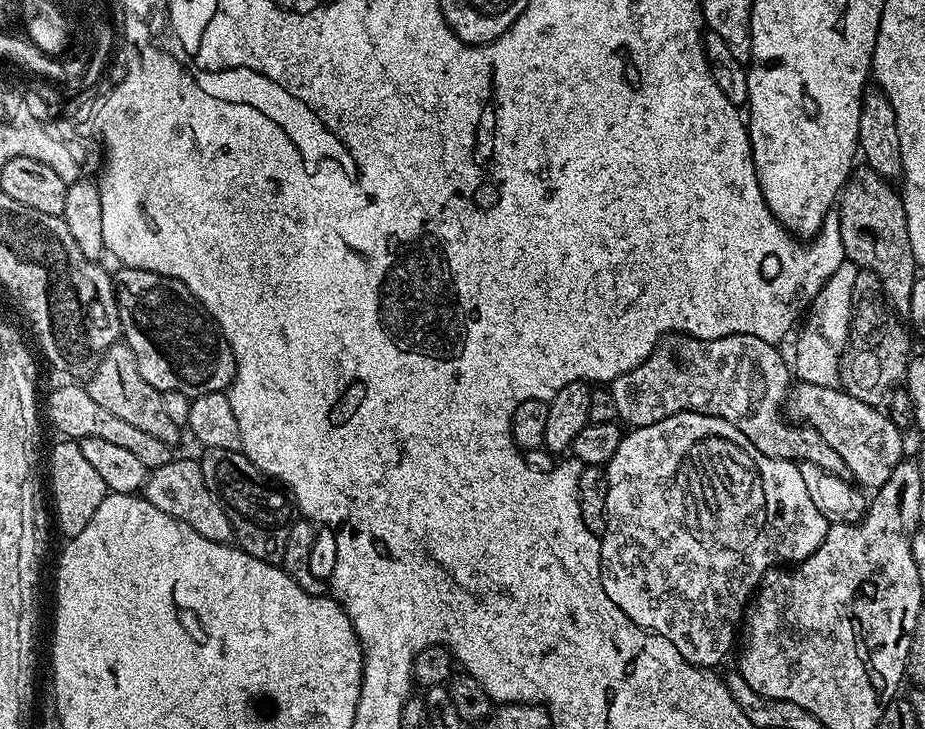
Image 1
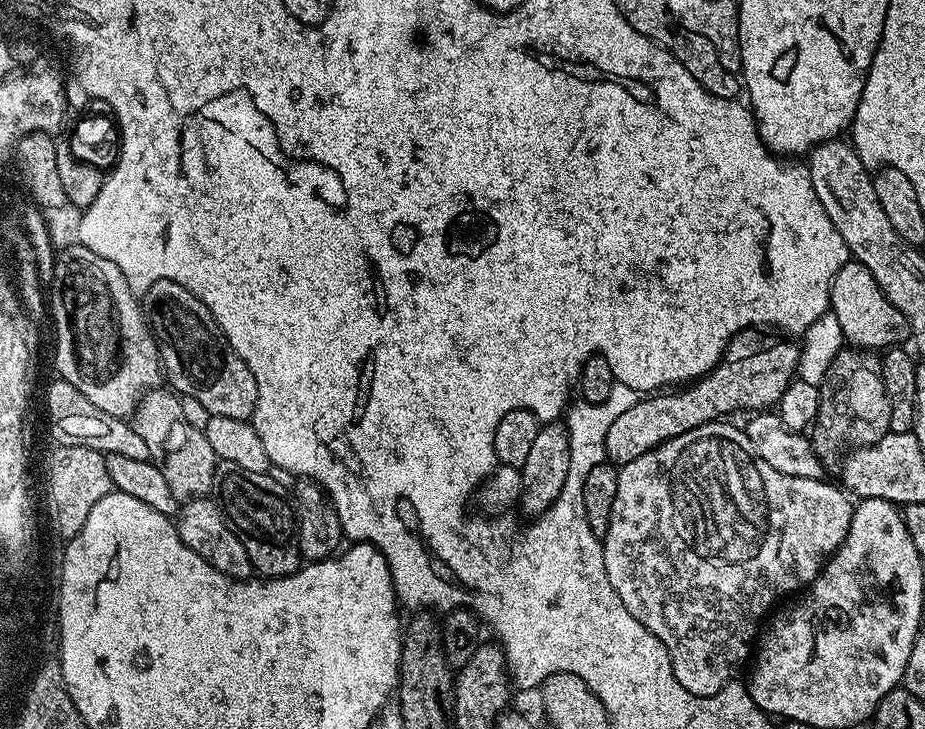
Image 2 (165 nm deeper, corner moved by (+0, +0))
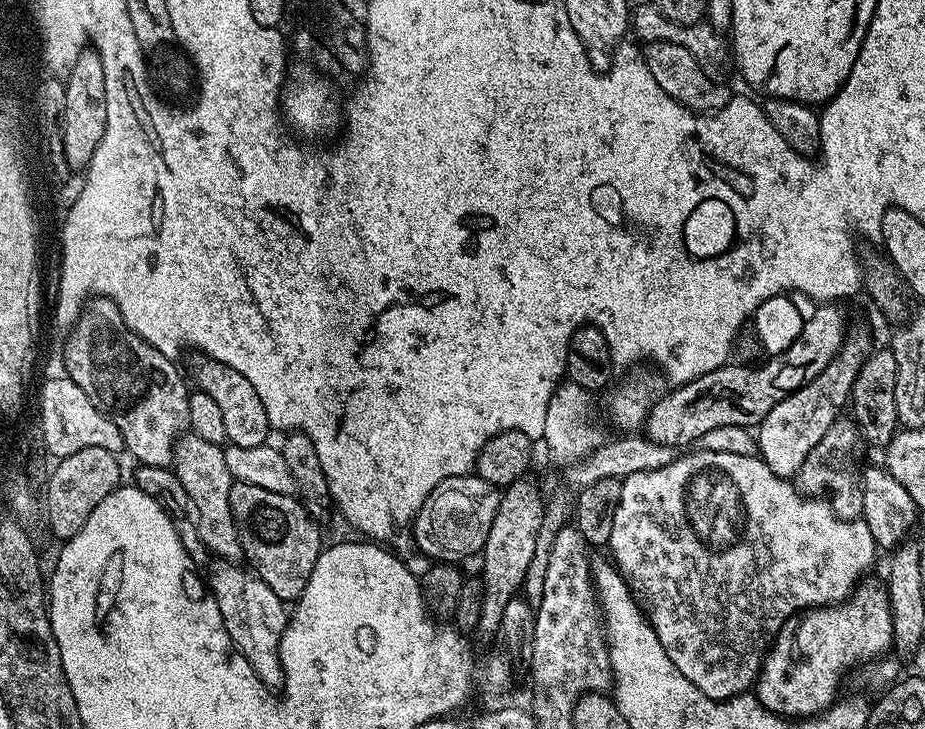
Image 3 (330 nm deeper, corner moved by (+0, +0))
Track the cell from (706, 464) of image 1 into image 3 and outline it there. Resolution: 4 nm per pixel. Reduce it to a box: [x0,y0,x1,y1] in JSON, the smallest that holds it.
[607,448,878,700]

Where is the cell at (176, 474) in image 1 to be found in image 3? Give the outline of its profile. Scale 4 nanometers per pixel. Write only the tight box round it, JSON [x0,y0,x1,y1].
[206,558,290,689]

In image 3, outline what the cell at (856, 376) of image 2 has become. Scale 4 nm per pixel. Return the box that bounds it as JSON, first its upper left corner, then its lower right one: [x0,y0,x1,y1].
[794,418,864,520]

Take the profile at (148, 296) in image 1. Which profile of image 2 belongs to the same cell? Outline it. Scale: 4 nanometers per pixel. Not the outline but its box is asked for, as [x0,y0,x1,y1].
[142,280,258,421]

